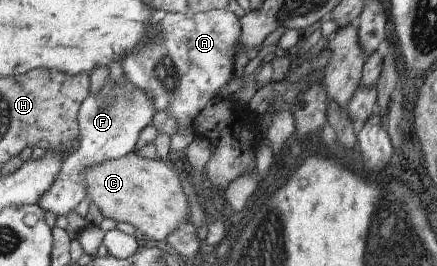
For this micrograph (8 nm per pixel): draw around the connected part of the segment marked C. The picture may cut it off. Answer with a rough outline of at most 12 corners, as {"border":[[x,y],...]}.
{"border":[[133,150],[91,166],[104,218],[163,244],[190,220],[178,170]]}

